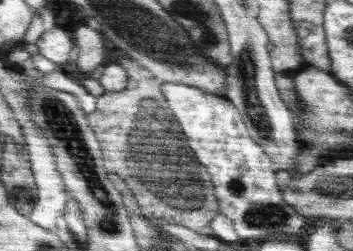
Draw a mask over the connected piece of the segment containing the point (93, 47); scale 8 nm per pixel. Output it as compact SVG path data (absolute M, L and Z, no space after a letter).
M84 24L75 30L73 35L74 48L78 49L78 58L75 62L82 72L91 72L100 64L106 63L104 51L108 44L99 30Z

